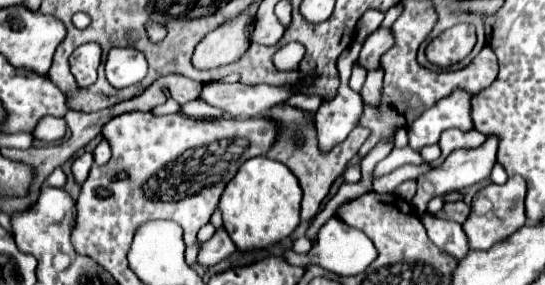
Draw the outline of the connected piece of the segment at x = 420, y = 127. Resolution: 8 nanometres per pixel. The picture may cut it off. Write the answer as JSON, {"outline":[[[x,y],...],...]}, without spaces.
{"outline":[[[457,90],[453,96],[439,100],[433,108],[425,110],[409,128],[409,146],[413,150],[421,150],[425,146],[437,144],[439,136],[447,128],[461,128],[471,130],[473,122],[469,116],[469,102],[473,96]]]}

